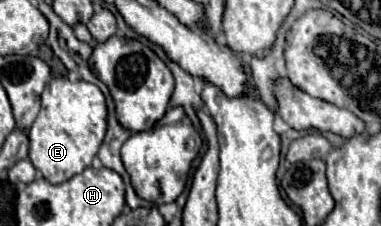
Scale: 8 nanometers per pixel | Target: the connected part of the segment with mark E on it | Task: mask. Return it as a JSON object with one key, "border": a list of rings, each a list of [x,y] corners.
{"border":[[[52,79],[42,93],[42,109],[28,131],[30,161],[40,175],[58,185],[90,167],[106,133],[106,101],[102,91],[86,81]]]}

